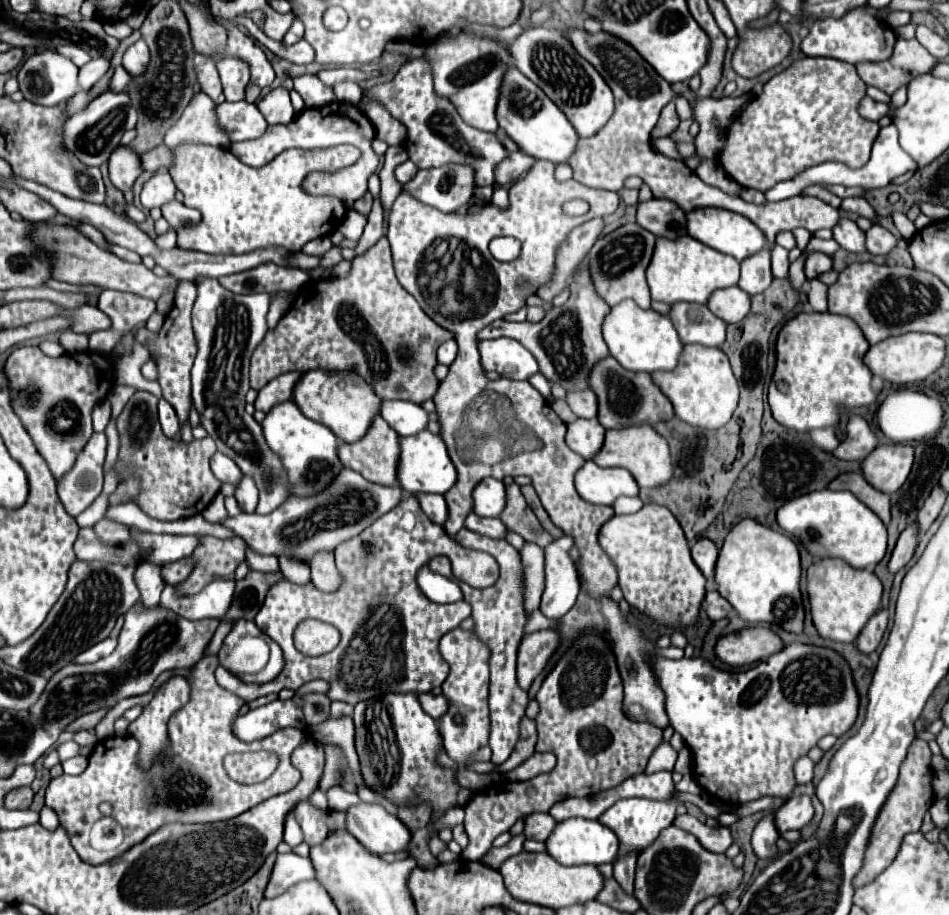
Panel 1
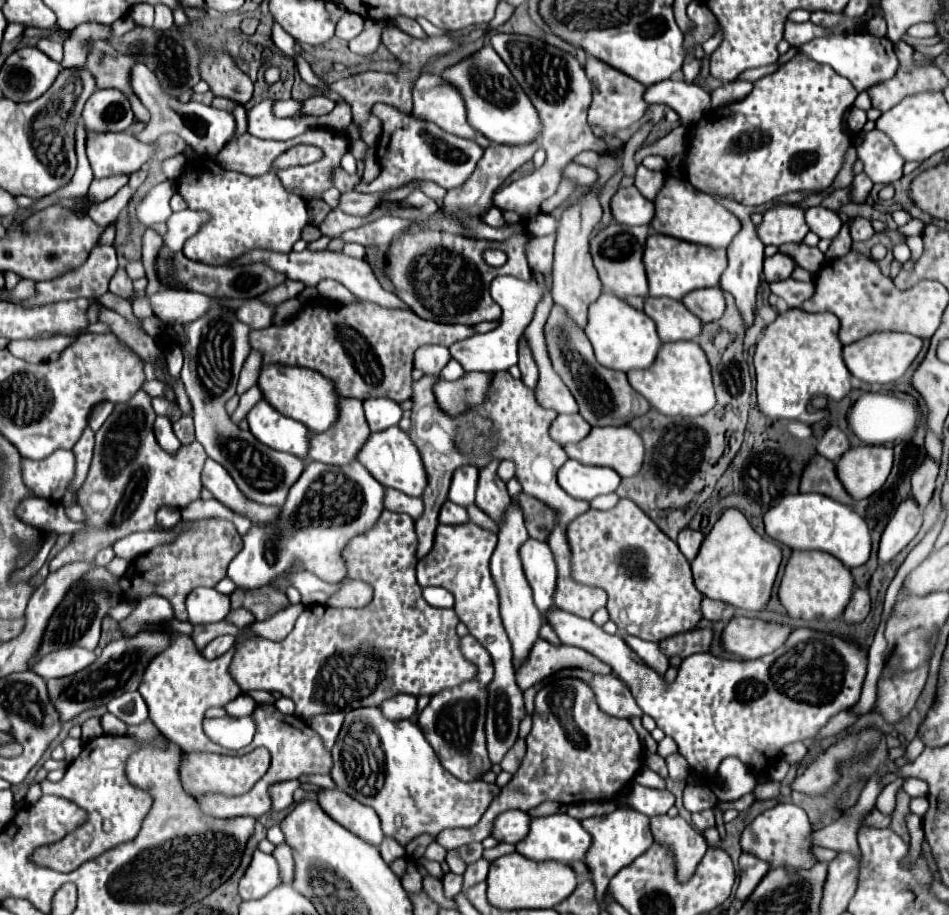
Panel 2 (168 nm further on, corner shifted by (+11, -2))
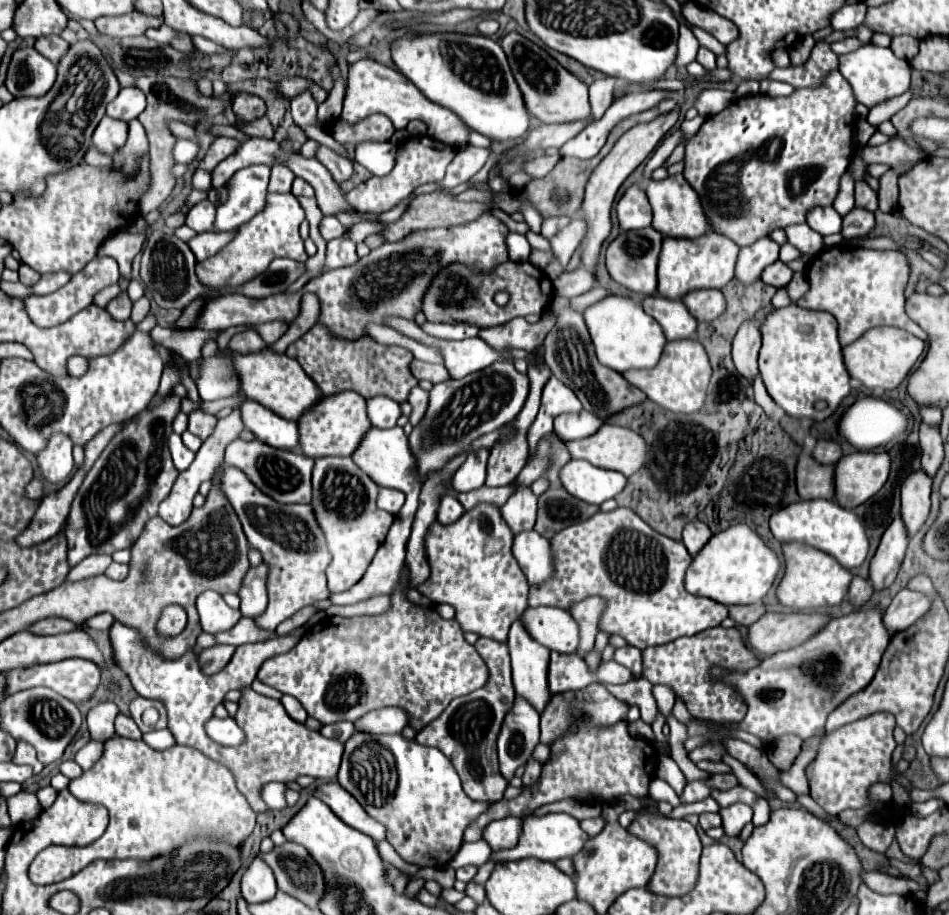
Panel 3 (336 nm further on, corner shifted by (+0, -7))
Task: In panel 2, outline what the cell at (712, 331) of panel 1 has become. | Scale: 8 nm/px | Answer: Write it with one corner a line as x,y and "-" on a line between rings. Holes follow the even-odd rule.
645,297
643,311
655,321
657,335
663,343
691,341
701,333
701,321
681,303
663,297

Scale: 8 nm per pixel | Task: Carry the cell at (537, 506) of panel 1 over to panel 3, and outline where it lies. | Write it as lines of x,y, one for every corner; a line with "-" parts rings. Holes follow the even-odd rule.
548,488
538,498
538,520
534,530
542,534
544,538
552,540
554,534
564,530
570,524
584,522
586,518
594,516
598,512
598,506
586,504
566,490
554,490

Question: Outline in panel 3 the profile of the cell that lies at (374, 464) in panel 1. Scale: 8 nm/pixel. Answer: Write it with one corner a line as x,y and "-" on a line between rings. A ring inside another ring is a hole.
342,392
336,396
324,396
318,406
302,422
300,428
300,452
308,458
324,458
324,456
352,456
354,450
360,446
372,422
366,414
366,400
354,392

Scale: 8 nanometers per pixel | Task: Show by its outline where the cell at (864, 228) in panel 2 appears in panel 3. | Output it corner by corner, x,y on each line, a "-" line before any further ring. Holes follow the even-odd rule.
854,208
848,216
844,216
842,236
844,238
864,238
874,230
874,226
876,226
874,214
862,208

